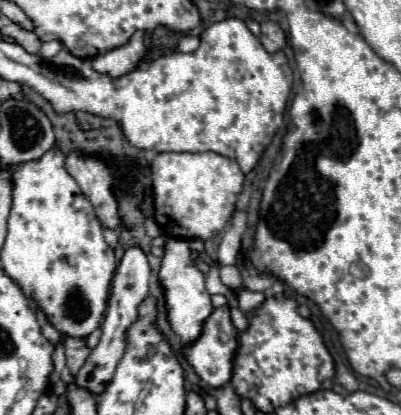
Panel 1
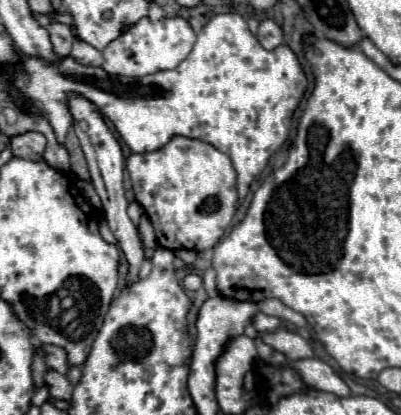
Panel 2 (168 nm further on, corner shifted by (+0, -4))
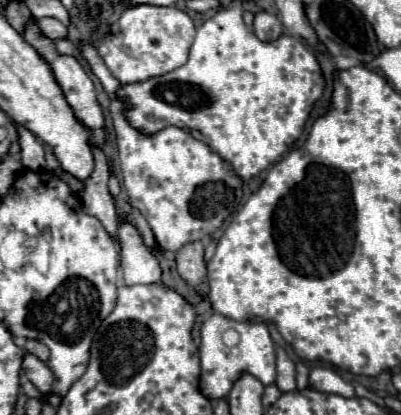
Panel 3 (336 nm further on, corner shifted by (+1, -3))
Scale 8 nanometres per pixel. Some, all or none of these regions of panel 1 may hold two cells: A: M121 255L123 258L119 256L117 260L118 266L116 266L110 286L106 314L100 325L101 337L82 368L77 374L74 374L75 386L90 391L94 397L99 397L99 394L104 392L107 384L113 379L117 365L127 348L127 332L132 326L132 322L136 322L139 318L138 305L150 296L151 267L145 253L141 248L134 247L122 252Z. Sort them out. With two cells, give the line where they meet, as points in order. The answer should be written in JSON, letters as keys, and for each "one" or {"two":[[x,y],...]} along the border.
{"A":"one"}

